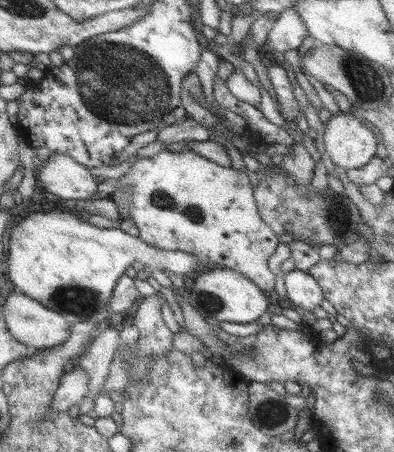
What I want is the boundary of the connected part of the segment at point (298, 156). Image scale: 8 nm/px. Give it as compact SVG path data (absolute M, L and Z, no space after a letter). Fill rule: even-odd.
M294 142L289 151L282 156L281 168L297 185L309 185L314 178L315 160L309 155L303 143Z

